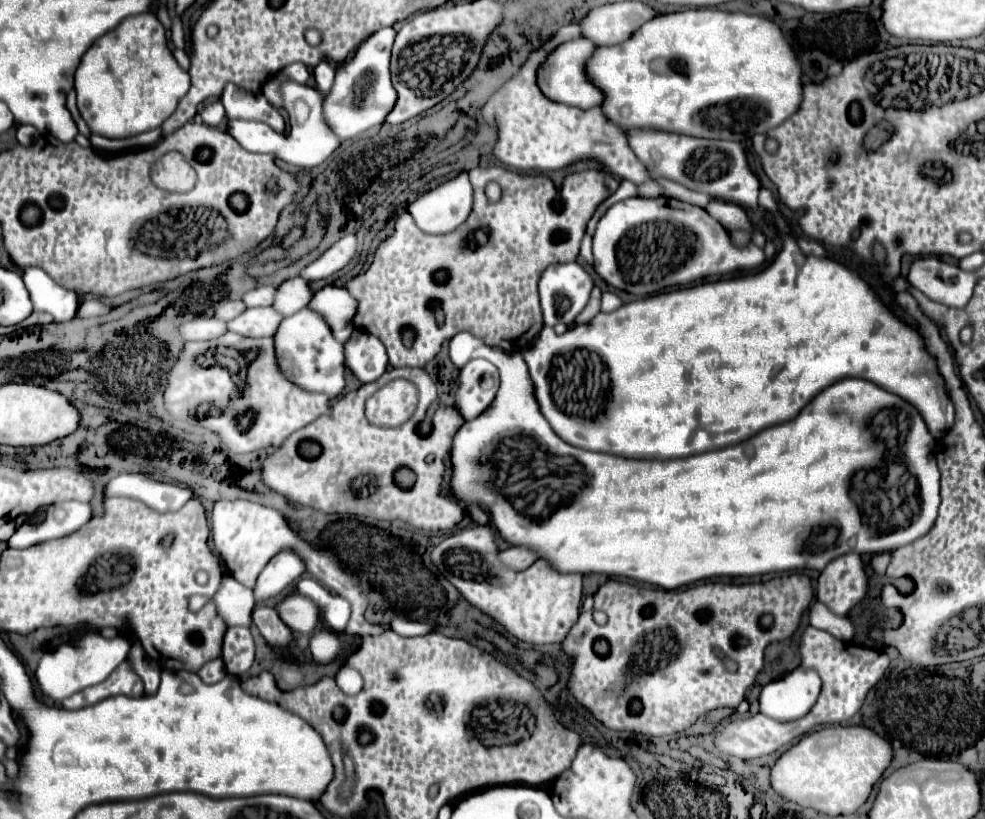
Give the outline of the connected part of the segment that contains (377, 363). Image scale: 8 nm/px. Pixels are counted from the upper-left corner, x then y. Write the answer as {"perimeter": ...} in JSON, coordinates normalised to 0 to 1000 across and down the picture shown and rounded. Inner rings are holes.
{"perimeter":[[[366,408],[350,418],[350,447],[366,469],[381,466],[393,452],[393,430],[385,413]]]}

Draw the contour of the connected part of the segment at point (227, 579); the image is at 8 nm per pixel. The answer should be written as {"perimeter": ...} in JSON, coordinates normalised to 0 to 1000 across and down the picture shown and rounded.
{"perimeter":[[[228,701],[220,725],[216,728],[220,750],[228,757],[230,767],[235,764],[253,764],[255,747],[259,740],[257,720],[243,713],[237,703]]]}

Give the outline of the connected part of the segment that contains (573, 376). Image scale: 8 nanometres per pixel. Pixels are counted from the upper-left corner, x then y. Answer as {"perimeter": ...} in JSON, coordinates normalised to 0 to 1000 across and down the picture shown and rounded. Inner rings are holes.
{"perimeter":[[[789,281],[789,291],[793,293],[793,310],[787,315],[787,320],[777,327],[771,335],[748,339],[748,342],[732,342],[722,347],[710,347],[704,352],[683,354],[651,366],[643,366],[639,371],[632,371],[630,376],[622,381],[608,381],[600,393],[586,396],[578,400],[574,408],[563,408],[561,400],[551,398],[547,410],[531,425],[531,437],[537,447],[539,464],[543,469],[543,486],[547,491],[547,498],[559,523],[572,532],[578,542],[584,542],[588,547],[604,549],[604,552],[620,552],[622,557],[643,559],[643,562],[677,562],[677,559],[691,559],[702,554],[712,554],[718,549],[728,549],[734,545],[742,545],[752,540],[754,535],[762,535],[762,530],[773,527],[777,520],[791,518],[795,513],[803,513],[811,501],[823,491],[836,474],[844,471],[848,464],[868,459],[876,464],[886,464],[894,474],[915,484],[923,493],[927,493],[933,505],[937,508],[943,527],[953,537],[961,523],[965,523],[965,515],[970,510],[968,491],[959,476],[957,462],[951,454],[951,444],[947,435],[937,425],[937,415],[929,410],[929,403],[911,391],[888,361],[888,357],[878,347],[868,332],[862,327],[842,317],[842,315],[829,315],[815,310],[811,298],[799,283]]]}

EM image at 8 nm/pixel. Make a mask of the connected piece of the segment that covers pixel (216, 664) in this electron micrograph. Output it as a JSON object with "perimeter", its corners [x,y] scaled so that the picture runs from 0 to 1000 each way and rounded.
{"perimeter":[[[220,801],[218,806],[210,808],[200,823],[204,825],[204,830],[206,830],[208,835],[218,835],[218,833],[226,830],[226,828],[230,825],[230,818],[228,818],[228,811],[226,811],[226,803]]]}

